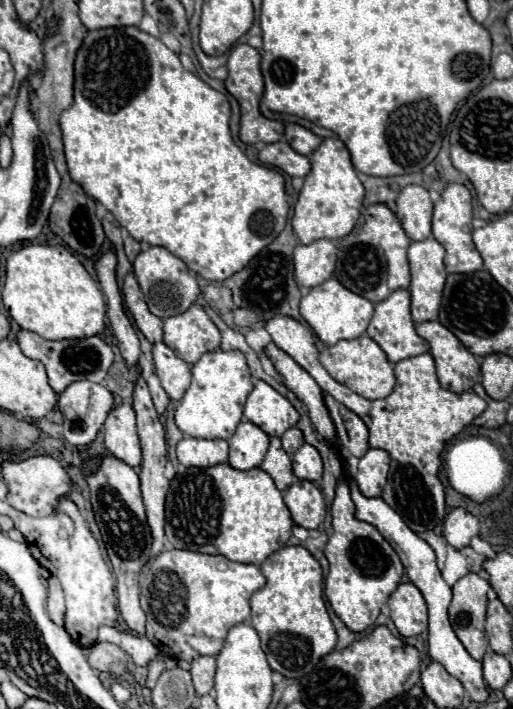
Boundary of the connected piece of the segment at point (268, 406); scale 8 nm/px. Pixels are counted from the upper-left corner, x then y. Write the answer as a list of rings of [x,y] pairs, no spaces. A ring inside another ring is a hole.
[[[258,380],[244,404],[244,416],[268,436],[282,436],[298,422],[296,408],[272,386]]]

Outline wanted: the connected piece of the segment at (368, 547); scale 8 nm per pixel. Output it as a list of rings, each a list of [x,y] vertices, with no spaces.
[[[346,478],[338,484],[336,498],[332,502],[332,530],[334,532],[324,548],[324,556],[330,562],[330,570],[324,582],[324,594],[336,616],[352,632],[364,632],[376,622],[382,604],[400,584],[404,566],[394,548],[372,524],[354,518],[354,504],[350,500]]]

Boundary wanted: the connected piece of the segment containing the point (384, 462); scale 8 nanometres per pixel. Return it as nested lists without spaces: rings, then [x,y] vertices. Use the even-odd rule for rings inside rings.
[[[370,448],[358,462],[358,472],[356,472],[356,484],[360,492],[368,498],[380,496],[386,484],[388,476],[388,462],[390,456],[384,450],[374,450]]]

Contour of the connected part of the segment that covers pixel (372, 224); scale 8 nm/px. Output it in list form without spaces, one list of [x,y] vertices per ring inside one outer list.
[[[386,204],[364,206],[354,232],[338,242],[338,262],[334,278],[342,286],[370,302],[382,302],[394,290],[410,286],[410,268],[406,258],[408,246],[410,240],[406,232]]]

